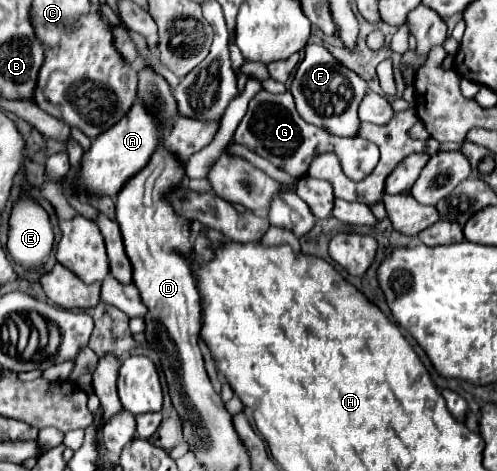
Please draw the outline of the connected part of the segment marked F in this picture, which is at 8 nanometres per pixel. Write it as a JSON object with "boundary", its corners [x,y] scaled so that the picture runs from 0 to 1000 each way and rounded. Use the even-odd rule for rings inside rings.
{"boundary":[[[618,96],[614,100],[614,125],[606,130],[606,138],[594,155],[594,168],[586,176],[586,197],[594,206],[602,244],[618,261],[646,270],[682,291],[714,291],[718,287],[718,278],[726,270],[718,236],[722,236],[730,206],[738,202],[738,176],[714,151],[706,151],[690,134],[682,134],[650,96]],[[674,202],[690,206],[690,214],[698,219],[690,240],[670,240],[670,227],[678,223],[670,210]]]}

